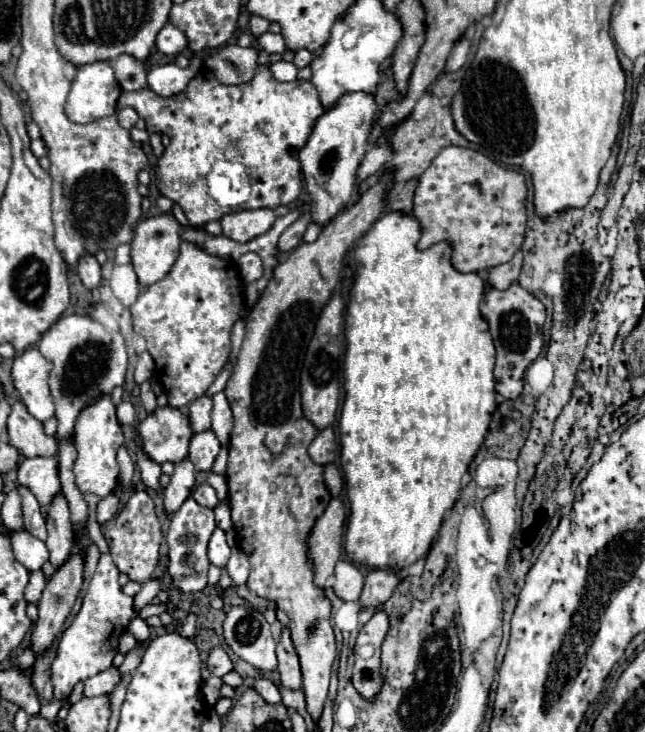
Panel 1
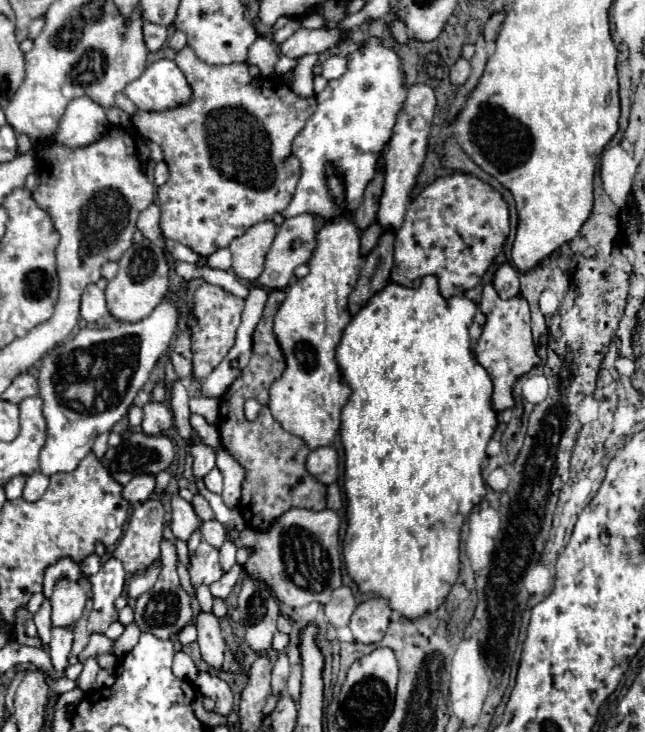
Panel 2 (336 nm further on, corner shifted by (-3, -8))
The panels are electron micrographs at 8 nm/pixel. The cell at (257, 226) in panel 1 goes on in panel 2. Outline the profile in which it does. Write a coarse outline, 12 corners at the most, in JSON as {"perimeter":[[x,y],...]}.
{"perimeter":[[258,222],[232,240],[232,268],[254,282],[276,236],[274,222]]}

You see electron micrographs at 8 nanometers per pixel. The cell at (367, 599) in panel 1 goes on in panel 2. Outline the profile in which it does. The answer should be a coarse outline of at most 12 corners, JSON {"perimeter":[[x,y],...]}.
{"perimeter":[[368,598],[352,618],[356,642],[378,644],[392,610],[384,598]]}

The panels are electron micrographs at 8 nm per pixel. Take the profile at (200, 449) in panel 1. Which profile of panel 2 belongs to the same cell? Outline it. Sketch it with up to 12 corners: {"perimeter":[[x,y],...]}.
{"perimeter":[[214,468],[206,478],[204,486],[222,494],[222,474]]}

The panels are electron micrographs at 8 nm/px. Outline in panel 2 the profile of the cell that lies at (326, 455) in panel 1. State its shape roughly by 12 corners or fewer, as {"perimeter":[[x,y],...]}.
{"perimeter":[[332,446],[310,452],[306,468],[322,484],[338,480]]}

